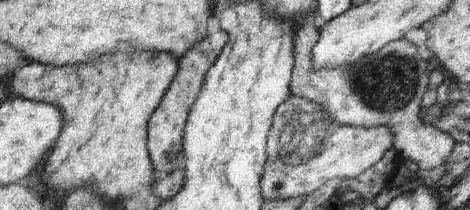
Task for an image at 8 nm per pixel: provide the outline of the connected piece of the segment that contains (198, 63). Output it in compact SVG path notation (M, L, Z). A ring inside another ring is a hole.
M224 31L214 32L214 34L204 37L177 60L177 74L173 77L164 100L149 122L149 153L159 175L167 175L174 169L184 168L185 122L192 111L193 102L197 100L197 94L201 92L202 85L204 85L205 74L217 60L227 42L228 36Z

